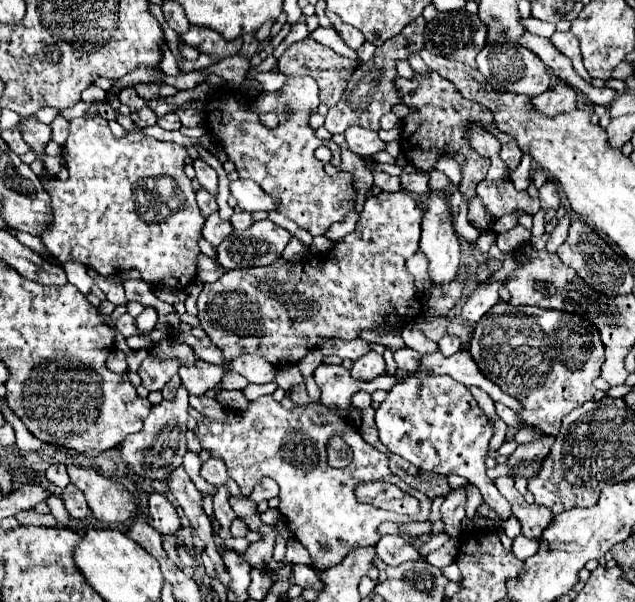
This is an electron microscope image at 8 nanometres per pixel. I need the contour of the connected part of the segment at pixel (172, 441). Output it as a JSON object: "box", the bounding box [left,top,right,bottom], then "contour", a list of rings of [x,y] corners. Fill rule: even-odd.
{"box":[121,388,189,480],"contour":[[[179,388],[173,400],[163,400],[161,404],[155,404],[145,420],[143,430],[129,434],[121,442],[121,454],[123,460],[135,470],[135,474],[151,480],[165,480],[169,472],[179,468],[183,462],[183,454],[187,452],[187,418],[189,418],[189,402],[187,402],[187,390]]]}

